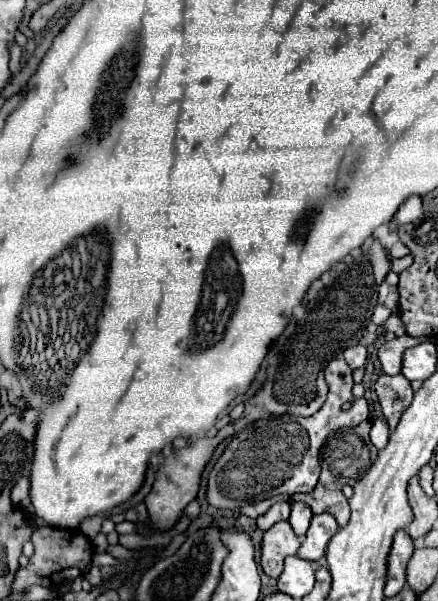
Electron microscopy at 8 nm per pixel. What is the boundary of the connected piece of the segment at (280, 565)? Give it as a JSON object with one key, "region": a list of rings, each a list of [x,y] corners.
{"region":[[[280,521],[280,523],[272,525],[264,533],[264,541],[262,541],[260,565],[262,565],[264,573],[268,577],[278,579],[284,569],[284,559],[288,555],[296,555],[298,547],[300,547],[300,541],[288,521]]]}

